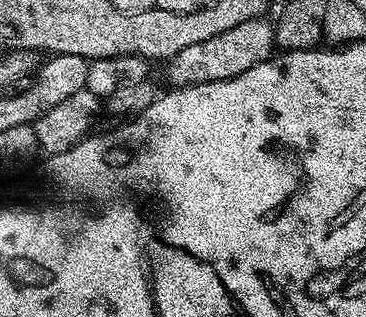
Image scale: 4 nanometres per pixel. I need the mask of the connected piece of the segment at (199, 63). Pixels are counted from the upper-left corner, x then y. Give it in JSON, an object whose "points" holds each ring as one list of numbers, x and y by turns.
{"points":[[257,18,242,22,242,26,226,30,226,34,218,34,207,42,194,42,194,46,186,46,186,50,167,61,169,85,185,88,188,84,222,82,238,78,238,74,246,74,246,70,258,66,258,62,266,62,277,51,276,29,266,21,267,19]]}

